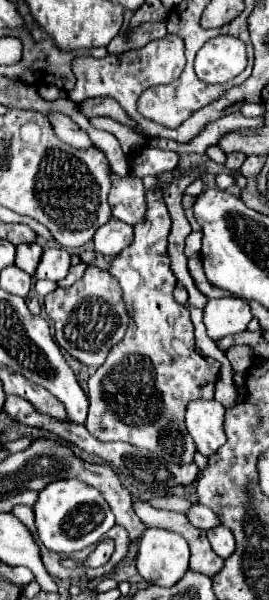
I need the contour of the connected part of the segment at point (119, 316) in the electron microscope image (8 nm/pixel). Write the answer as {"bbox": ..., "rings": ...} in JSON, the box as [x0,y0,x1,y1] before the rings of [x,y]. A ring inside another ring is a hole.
{"bbox":[44,266,128,366],"rings":[[[90,266],[86,274],[70,288],[58,288],[44,298],[44,308],[54,322],[56,342],[78,362],[86,366],[100,366],[108,350],[120,342],[128,328],[126,304],[122,304],[122,290],[110,272]]]}

